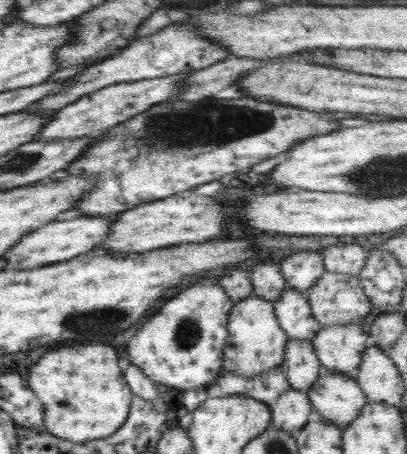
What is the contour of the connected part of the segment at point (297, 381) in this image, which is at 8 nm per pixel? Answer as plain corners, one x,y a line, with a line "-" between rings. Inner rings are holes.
310,339
287,340
280,366
285,371
290,387
304,393
311,389
322,368

